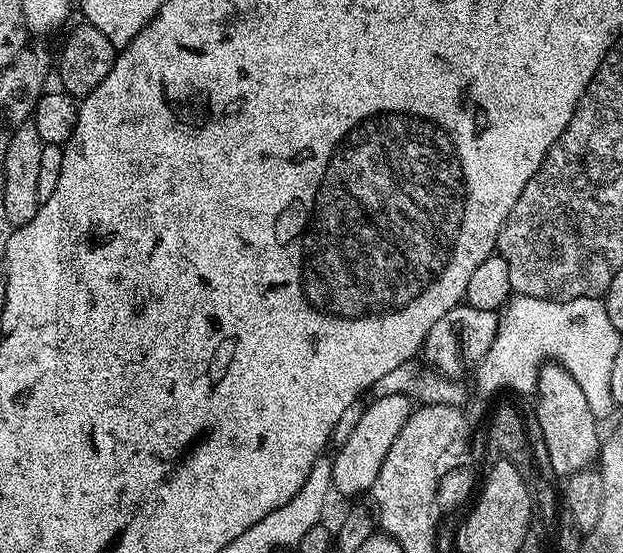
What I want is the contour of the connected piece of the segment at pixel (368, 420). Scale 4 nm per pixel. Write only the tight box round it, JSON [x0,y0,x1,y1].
[332,395,413,496]

